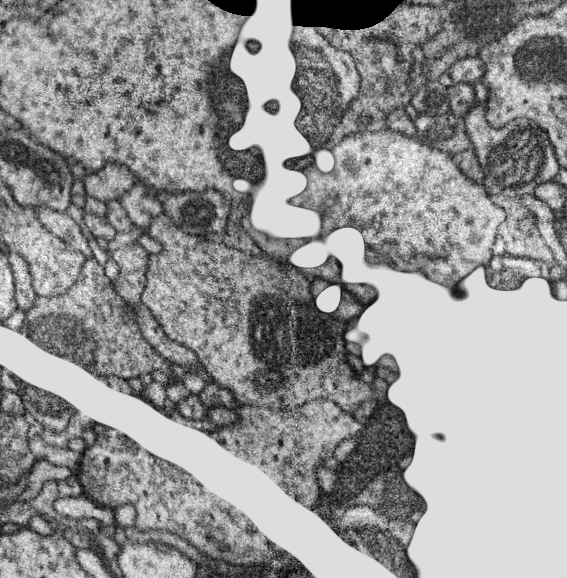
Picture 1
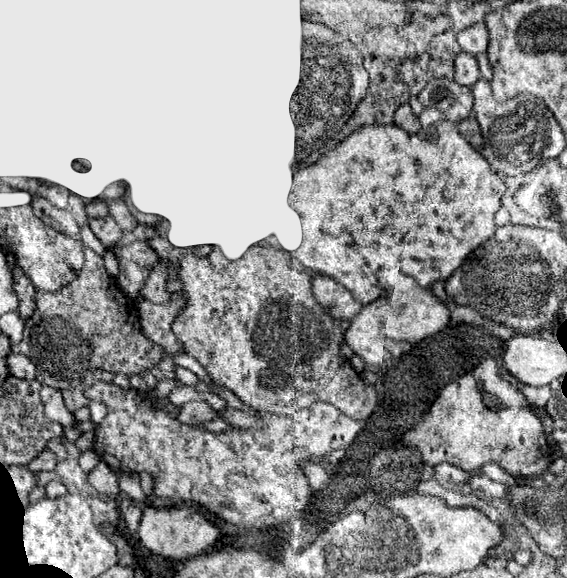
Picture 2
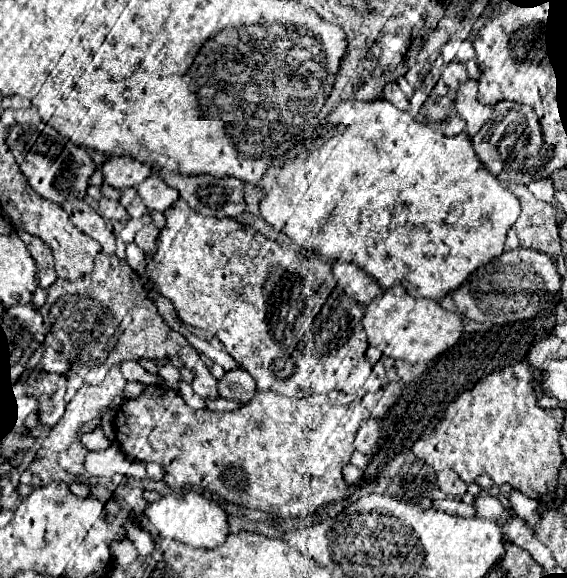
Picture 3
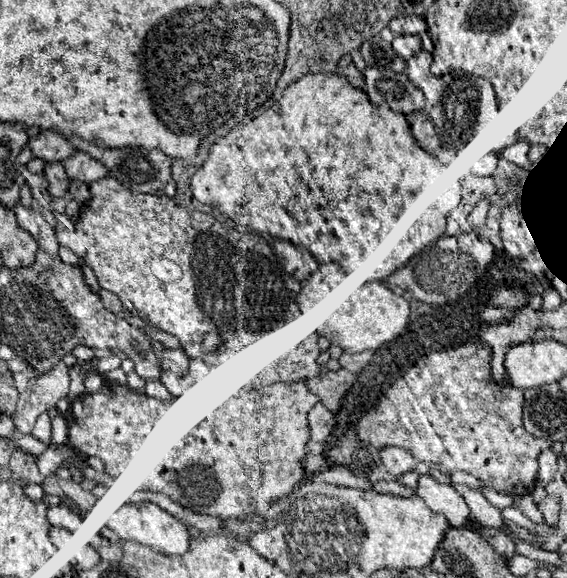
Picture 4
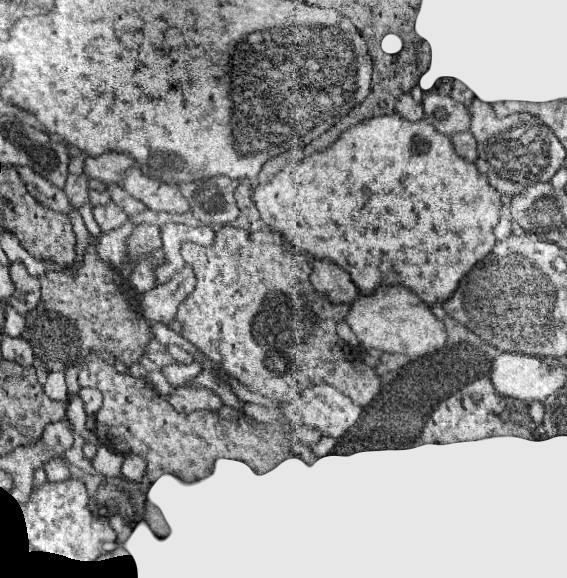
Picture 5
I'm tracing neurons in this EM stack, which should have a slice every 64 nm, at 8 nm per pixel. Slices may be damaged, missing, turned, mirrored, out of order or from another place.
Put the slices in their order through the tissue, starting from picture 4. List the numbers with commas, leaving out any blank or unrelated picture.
4, 3, 1, 2, 5

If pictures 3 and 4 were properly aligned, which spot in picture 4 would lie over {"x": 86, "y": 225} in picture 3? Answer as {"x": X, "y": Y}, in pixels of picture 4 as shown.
{"x": 27, "y": 216}

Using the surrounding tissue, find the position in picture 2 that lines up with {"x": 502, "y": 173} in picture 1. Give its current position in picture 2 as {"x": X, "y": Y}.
{"x": 506, "y": 146}

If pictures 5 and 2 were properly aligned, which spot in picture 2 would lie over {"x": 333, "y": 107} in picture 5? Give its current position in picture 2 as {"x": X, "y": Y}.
{"x": 331, "y": 122}

